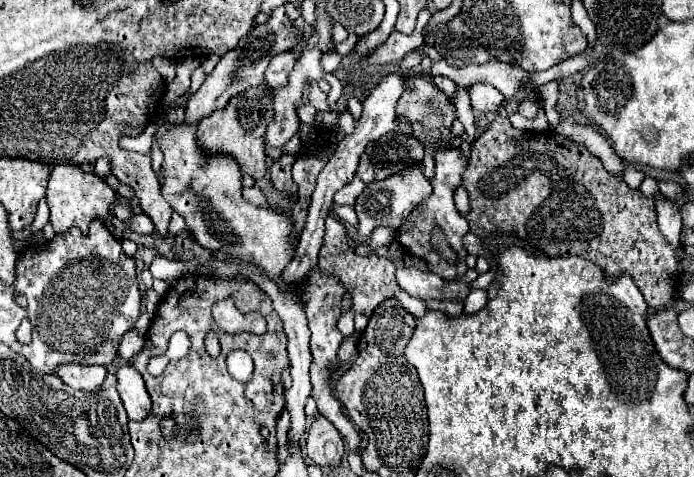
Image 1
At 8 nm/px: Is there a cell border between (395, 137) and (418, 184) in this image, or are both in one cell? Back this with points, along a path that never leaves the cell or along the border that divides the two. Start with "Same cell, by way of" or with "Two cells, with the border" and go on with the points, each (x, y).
Two cells, with the border (367, 186), (399, 173), (401, 170), (405, 170), (407, 166), (422, 163)

